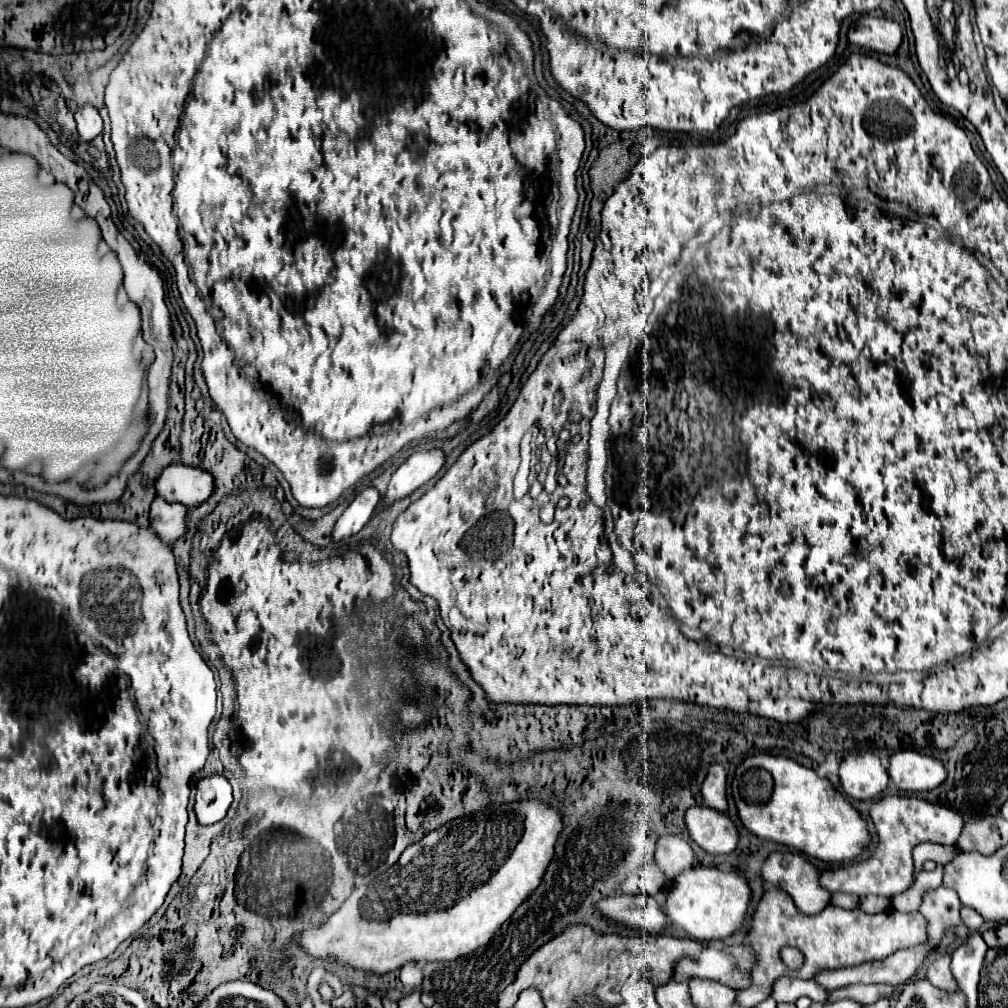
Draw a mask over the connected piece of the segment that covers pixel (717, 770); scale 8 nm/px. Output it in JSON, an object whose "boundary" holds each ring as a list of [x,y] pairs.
{"boundary":[[[712,764],[702,782],[702,800],[708,808],[726,812],[726,770],[722,764]]]}

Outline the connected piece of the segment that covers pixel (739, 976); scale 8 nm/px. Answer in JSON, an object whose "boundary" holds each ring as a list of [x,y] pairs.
{"boundary":[[[704,948],[698,958],[682,958],[680,962],[676,962],[672,978],[676,982],[686,982],[688,978],[708,978],[724,986],[732,986],[732,990],[736,992],[750,986],[748,974],[740,972],[740,968],[736,966],[736,958],[714,948]]]}

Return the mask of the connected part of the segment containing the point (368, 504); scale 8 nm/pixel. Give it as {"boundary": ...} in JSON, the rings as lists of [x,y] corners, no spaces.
{"boundary":[[[374,486],[362,490],[354,498],[354,502],[344,510],[344,514],[338,518],[334,532],[332,532],[332,538],[340,540],[340,538],[348,538],[348,536],[358,534],[372,518],[378,502],[380,502],[380,492]]]}

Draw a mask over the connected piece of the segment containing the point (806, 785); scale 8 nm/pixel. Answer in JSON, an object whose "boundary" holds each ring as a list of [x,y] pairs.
{"boundary":[[[770,754],[746,758],[738,772],[750,768],[764,768],[774,778],[774,792],[764,804],[746,804],[734,796],[738,816],[750,834],[758,836],[760,840],[790,846],[800,854],[818,858],[822,862],[848,862],[866,848],[870,834],[864,820],[860,818],[858,810],[838,790],[834,790],[826,778],[820,778],[814,770],[790,758]]]}

